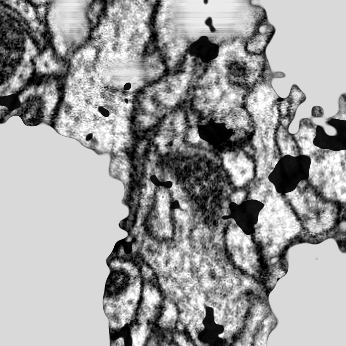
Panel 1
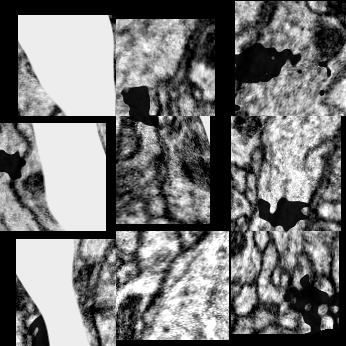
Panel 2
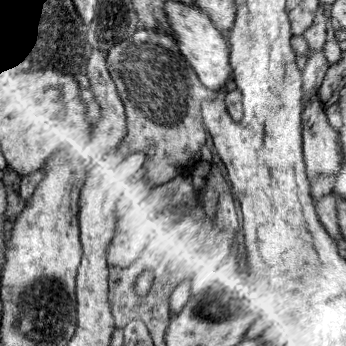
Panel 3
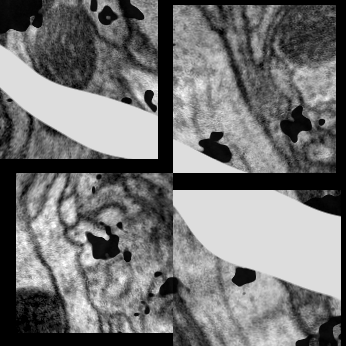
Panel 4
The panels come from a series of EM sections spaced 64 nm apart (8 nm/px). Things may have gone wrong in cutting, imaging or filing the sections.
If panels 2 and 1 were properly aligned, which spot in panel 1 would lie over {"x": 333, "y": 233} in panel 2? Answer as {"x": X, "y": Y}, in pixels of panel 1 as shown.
{"x": 238, "y": 299}

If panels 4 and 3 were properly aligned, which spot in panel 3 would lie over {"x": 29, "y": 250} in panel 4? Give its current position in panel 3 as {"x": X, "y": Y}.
{"x": 74, "y": 210}

